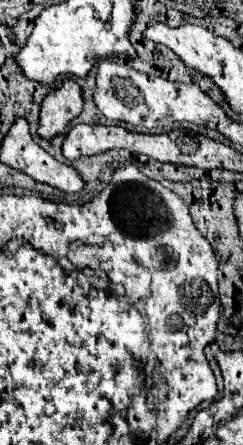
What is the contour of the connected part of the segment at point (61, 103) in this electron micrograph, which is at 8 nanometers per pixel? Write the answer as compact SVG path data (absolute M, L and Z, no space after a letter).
M64 79L58 89L52 89L40 107L40 123L38 135L42 139L52 139L66 125L78 117L82 111L82 91L72 79Z

